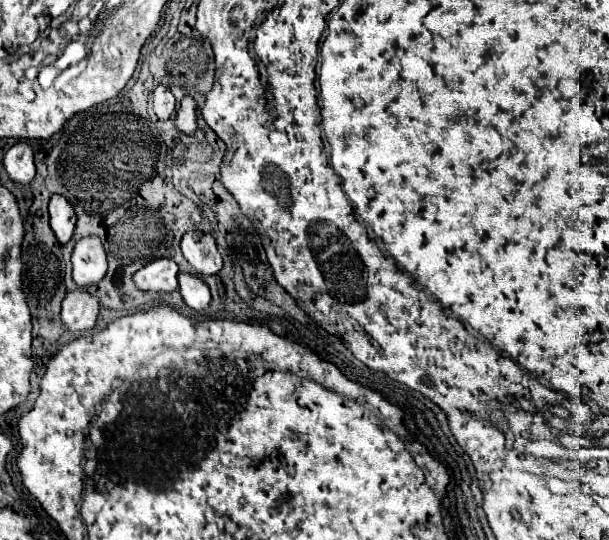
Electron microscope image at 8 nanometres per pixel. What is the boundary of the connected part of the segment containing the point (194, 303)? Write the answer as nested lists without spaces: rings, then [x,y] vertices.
[[[180,273],[178,283],[180,283],[178,291],[180,291],[184,303],[190,309],[194,309],[194,311],[206,311],[208,309],[208,305],[210,305],[210,289],[200,277]]]

